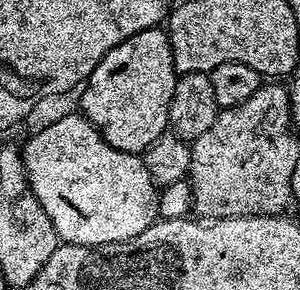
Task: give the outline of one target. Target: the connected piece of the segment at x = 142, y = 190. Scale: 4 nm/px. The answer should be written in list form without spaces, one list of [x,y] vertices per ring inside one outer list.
[[[73,111],[73,113],[66,114],[65,117],[58,118],[57,121],[50,122],[49,125],[42,126],[25,145],[22,145],[22,152],[24,154],[28,185],[34,191],[38,203],[42,203],[42,211],[46,211],[46,215],[50,215],[50,219],[54,223],[56,236],[61,242],[70,245],[109,245],[110,243],[125,241],[126,239],[134,239],[134,235],[142,235],[142,231],[146,231],[146,227],[150,227],[157,221],[158,186],[152,181],[150,172],[146,169],[143,156],[134,153],[123,153],[114,147],[110,147],[110,143],[106,143],[106,139],[102,139],[99,131],[79,112]]]

